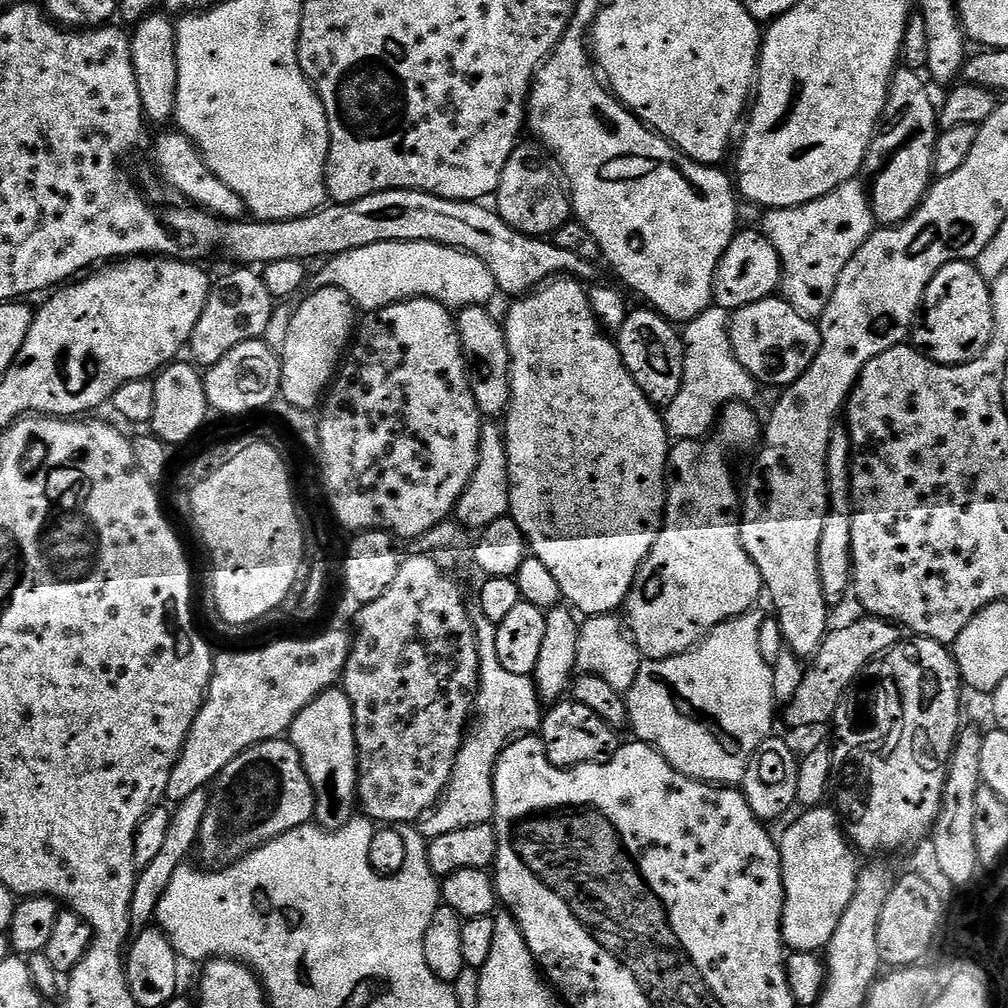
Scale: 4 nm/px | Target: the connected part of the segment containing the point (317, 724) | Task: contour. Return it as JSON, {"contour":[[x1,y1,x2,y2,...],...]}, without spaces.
{"contour":[[343,687,328,688,321,696,314,698,314,702,310,702,310,706,306,706,306,710,302,710,302,714,294,718,290,739,302,758,306,778,310,778,310,786,316,795,315,823,322,828,337,832,357,815,356,791,360,785,354,710]]}

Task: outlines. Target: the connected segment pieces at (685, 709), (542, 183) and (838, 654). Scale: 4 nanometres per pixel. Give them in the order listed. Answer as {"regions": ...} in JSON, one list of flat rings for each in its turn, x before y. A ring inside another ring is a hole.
{"regions":[[[753,610,735,616,732,620,727,620,725,624,717,624,705,635,704,639,688,652,683,652,677,656,668,656,665,660,645,659,638,670,638,676,634,679,634,684,626,693,628,702,628,724,637,741,642,744,651,744,656,751,661,752,666,758,666,762,670,762,670,766,674,766,682,774,686,774,691,780,704,780,707,784,718,784,721,786,740,786,743,785,744,775,750,766,750,758,758,750,758,746,763,740,767,740,773,735,772,728,772,711,778,708,776,699,774,698,774,678,772,677,772,665,762,658,759,650,758,638,759,628,765,618,765,613,760,610]],[[517,146,512,151,510,162,506,162,506,170,502,170,502,182,494,194,494,208,514,230,524,232,527,236,548,238,568,223,573,215,572,202,561,177,556,177,548,169,544,161,545,153,536,148]],[[861,615,861,620,845,628,833,627,824,637,822,646,811,657,804,669,798,694,783,709,784,720,792,728,816,728,819,724,831,725,838,710,840,699,856,683,856,679,872,660,884,655,902,639,902,629,891,620,877,616]]]}

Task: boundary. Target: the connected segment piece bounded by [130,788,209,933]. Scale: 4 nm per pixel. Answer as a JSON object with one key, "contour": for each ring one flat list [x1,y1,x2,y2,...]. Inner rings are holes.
{"contour":[[203,788,194,790,190,798,179,801,171,809,172,817,170,818,170,830,166,830,166,839,158,849,158,854,150,866,139,869,134,894,130,898,130,922,132,923,131,931,138,933,143,928,149,927,155,921,158,902,162,902,162,894,166,894,166,886,170,886,170,878,174,878,174,870,182,866,193,855,200,838,200,827,202,818,206,818,208,809,209,793]]}

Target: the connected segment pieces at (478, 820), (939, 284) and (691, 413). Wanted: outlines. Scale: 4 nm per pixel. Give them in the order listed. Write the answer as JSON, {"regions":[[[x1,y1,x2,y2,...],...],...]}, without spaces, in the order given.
{"regions":[[[482,615,475,617,476,641,480,658,480,685,476,688,474,715,458,752,454,774,439,804,419,821,418,827,425,840,442,838,454,830,466,830,466,826,489,823,496,815,494,802,494,774,502,750,513,740,539,733,544,722,545,705,536,689,532,676,514,674,498,662,496,649,496,625]],[[951,260,949,264,942,266,942,270,938,270,938,274,934,274,930,286,924,291,922,319,915,329,914,336,920,339,919,347,939,364,969,364,981,356,984,347,990,342,993,323,992,288,989,281,982,278,975,263,966,260]],[[713,304,685,325,682,387,674,401,665,405,664,429,671,441,698,440,707,437,717,423,721,408,731,402,753,403,760,390,755,380,737,360,729,340,729,309]]]}

